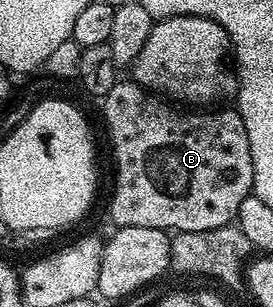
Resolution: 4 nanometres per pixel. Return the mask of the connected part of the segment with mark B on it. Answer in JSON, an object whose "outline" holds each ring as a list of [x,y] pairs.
{"outline":[[[134,79],[116,81],[113,91],[101,98],[101,105],[103,121],[115,148],[115,194],[111,197],[111,217],[116,226],[153,227],[184,233],[213,231],[238,218],[241,203],[252,196],[255,188],[249,135],[238,108],[223,109],[220,113],[188,111],[141,88]]]}

